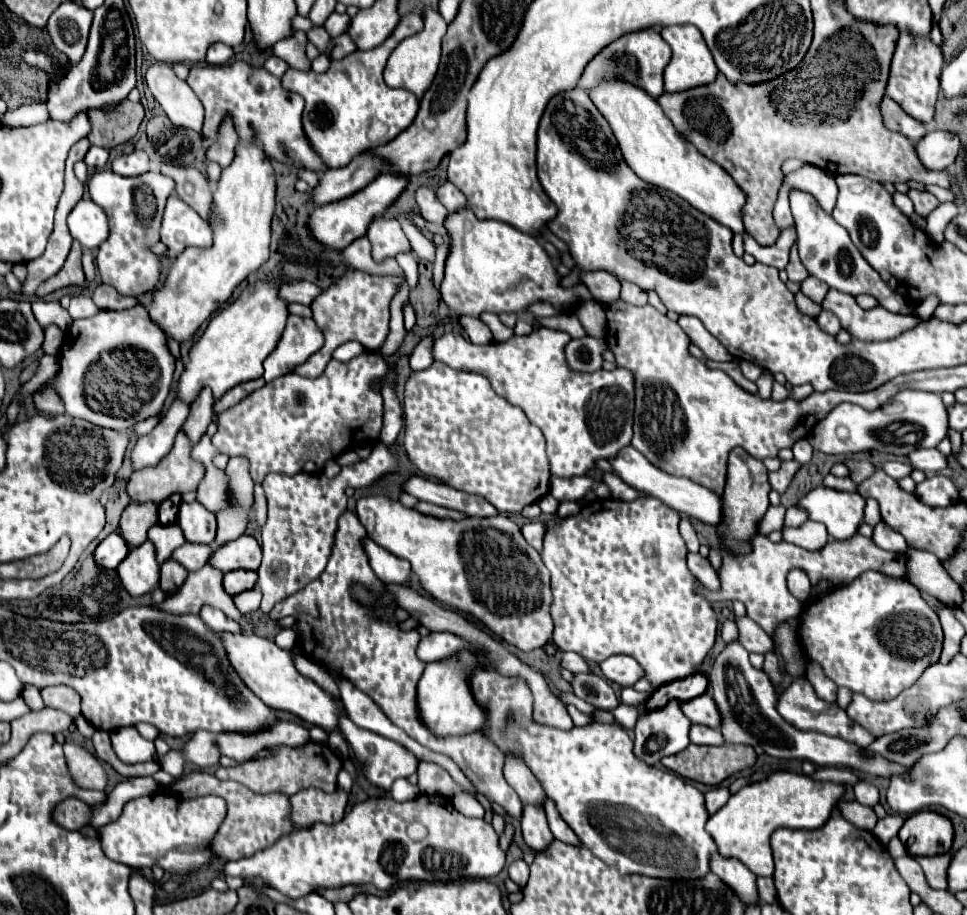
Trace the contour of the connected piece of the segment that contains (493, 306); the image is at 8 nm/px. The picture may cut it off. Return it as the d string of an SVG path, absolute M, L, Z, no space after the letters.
M471 209L451 213L445 221L451 235L451 253L445 265L445 283L441 283L443 301L455 311L457 317L479 317L485 311L491 313L525 313L527 307L539 301L551 303L555 309L579 305L583 301L595 301L585 285L563 287L561 277L535 237L521 233L509 223L493 219L477 219Z

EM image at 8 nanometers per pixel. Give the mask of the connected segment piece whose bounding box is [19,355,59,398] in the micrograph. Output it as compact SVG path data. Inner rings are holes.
M44 355L40 359L39 368L35 375L20 387L19 392L22 398L30 396L41 384L54 376L58 369L58 359L55 356Z

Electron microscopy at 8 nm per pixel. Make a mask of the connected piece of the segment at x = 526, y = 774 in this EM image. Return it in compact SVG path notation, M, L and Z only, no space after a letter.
M507 753L505 755L505 765L503 765L503 775L511 783L511 787L517 791L523 803L541 803L545 799L545 791L539 785L537 777L531 773L531 769L525 765L525 761L517 753Z

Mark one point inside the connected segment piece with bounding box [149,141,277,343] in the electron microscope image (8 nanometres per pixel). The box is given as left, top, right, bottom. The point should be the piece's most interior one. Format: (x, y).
(201, 280)

